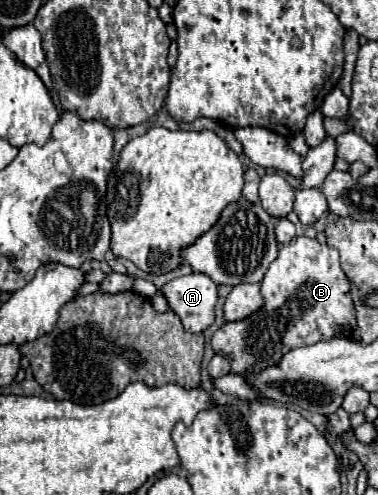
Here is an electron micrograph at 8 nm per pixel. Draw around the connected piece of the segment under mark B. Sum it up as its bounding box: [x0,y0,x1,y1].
[211,237,355,373]

